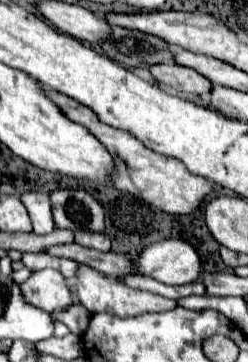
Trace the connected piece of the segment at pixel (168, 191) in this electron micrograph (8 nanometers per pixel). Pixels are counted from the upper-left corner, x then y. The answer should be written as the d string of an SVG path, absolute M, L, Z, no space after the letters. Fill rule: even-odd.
M45 91L47 97L51 97L59 109L63 109L65 117L83 125L91 135L95 135L101 145L105 145L105 149L111 153L113 157L113 173L109 175L109 181L115 189L123 191L123 193L129 193L137 199L143 199L147 201L149 205L165 211L165 213L171 213L171 215L187 215L187 213L193 213L199 203L203 201L205 195L211 193L211 183L203 177L197 177L193 173L189 173L185 169L185 165L179 161L179 159L173 159L173 157L165 157L165 155L157 155L155 151L147 149L141 141L137 141L131 133L125 133L121 129L111 129L109 125L101 123L97 119L95 113L91 113L89 107L77 103L75 99L71 101L71 97L67 95L61 95L57 91Z

